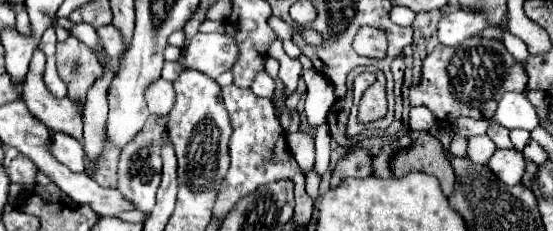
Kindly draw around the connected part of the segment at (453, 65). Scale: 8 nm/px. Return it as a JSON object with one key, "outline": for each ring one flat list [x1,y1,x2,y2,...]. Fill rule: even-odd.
{"outline":[[470,38,460,46,438,44,422,64,422,76,416,86,410,86,410,106,426,106,436,120,456,122,460,116,474,120,490,120,498,100,506,92,526,92,528,74,510,56,498,40]]}

